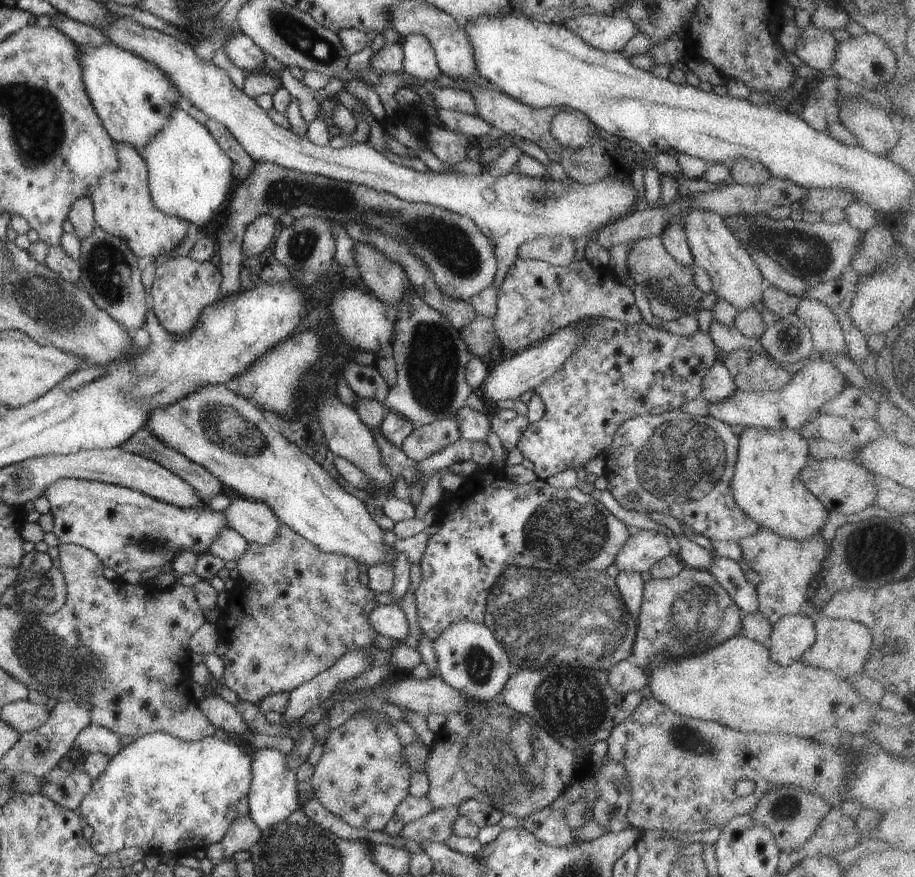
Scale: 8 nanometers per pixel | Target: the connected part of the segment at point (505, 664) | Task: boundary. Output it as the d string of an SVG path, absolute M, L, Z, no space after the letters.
M472 620L452 622L432 643L438 658L439 677L444 682L474 701L497 701L514 668L508 654L484 623Z

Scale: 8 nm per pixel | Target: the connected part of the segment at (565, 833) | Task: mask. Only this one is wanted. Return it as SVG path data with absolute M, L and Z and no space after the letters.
M557 805L545 807L538 812L528 814L522 821L521 826L530 832L539 842L546 845L568 846L575 840L570 826L564 820L564 814Z

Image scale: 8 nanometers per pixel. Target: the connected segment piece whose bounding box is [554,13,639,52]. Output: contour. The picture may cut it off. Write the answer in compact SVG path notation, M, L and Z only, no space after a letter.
M591 13L554 22L563 23L564 26L575 31L586 44L590 44L592 48L598 48L598 50L603 50L604 52L622 52L629 40L639 32L632 20L614 14Z

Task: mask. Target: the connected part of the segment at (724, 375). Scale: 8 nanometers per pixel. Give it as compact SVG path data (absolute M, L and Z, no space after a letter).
M717 361L704 376L701 397L709 403L718 403L732 396L737 390L728 368L723 361Z

